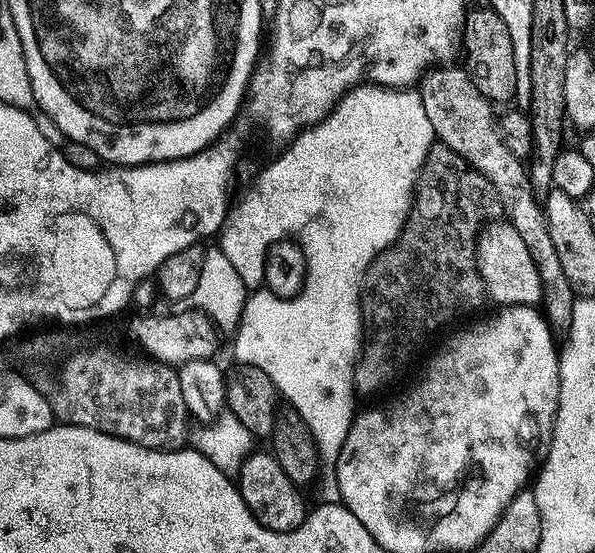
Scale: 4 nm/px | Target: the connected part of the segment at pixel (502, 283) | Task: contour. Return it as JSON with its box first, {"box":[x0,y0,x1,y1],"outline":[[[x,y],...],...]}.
{"box":[476,222,544,307],"outline":[[[502,222],[498,226],[491,226],[483,231],[476,247],[478,266],[487,297],[491,301],[493,298],[494,301],[500,302],[496,304],[501,307],[536,306],[544,297],[544,284],[534,256],[530,256],[530,248],[526,248],[522,236],[518,236],[512,225]]]}

